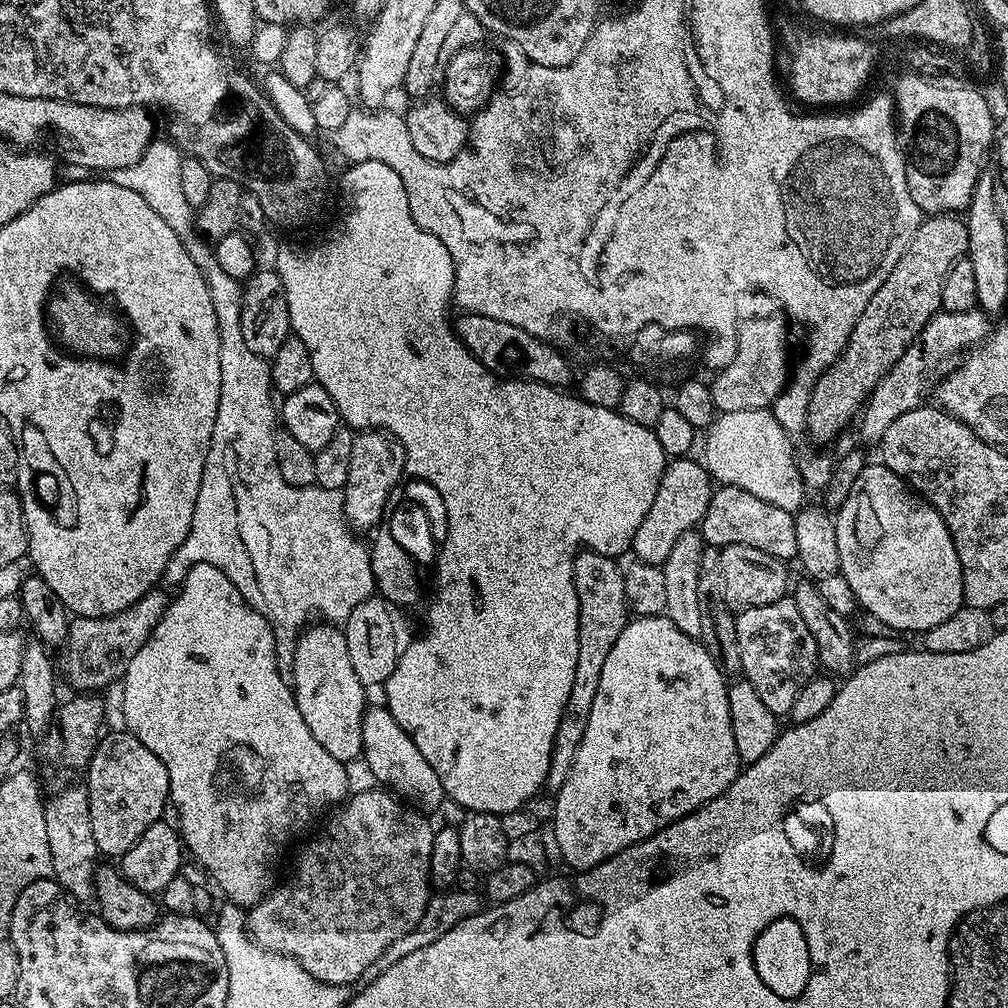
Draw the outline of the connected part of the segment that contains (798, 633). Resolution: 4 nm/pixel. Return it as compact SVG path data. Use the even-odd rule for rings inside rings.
M785 598L778 602L770 602L766 606L754 606L745 608L735 613L736 633L738 634L738 654L742 654L740 672L743 679L758 690L758 698L777 718L784 718L791 713L794 706L794 698L798 698L798 690L806 686L806 682L811 680L818 672L818 661L813 635L810 634L809 627L802 622L802 617L798 614L798 608L792 598Z

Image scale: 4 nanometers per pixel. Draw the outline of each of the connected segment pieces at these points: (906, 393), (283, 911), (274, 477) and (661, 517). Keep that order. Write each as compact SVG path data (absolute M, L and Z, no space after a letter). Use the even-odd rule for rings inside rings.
M941 310L932 316L930 322L926 322L926 326L918 334L918 338L908 347L906 354L902 354L902 358L894 362L894 366L882 377L878 386L874 386L874 390L865 400L858 416L861 438L872 446L879 445L882 434L886 434L894 418L906 414L906 410L921 407L925 403L924 391L928 387L931 389L941 379L949 365L961 354L967 353L988 339L990 335L988 320L989 317L979 310L970 312Z
M374 787L366 793L349 795L343 807L336 811L333 811L327 817L327 820L329 820L328 825L324 828L324 833L317 840L310 841L301 850L300 857L297 858L296 865L293 866L292 873L288 876L288 881L285 884L277 883L264 899L247 909L246 927L249 936L256 943L261 944L263 948L271 952L280 952L284 956L294 957L306 971L314 974L314 978L318 978L318 982L352 986L359 981L360 975L366 966L370 966L371 963L377 961L382 952L392 942L397 941L404 934L414 931L418 926L419 920L424 915L430 899L430 850L432 849L434 828L433 825L428 825L429 817L425 813L415 810L406 804L404 800L393 795L392 792L381 790L379 787Z
M163 138L153 139L148 148L142 154L142 158L138 158L138 162L134 162L134 166L126 166L122 170L114 170L110 173L110 178L118 186L126 186L126 190L134 190L134 194L139 194L146 206L150 206L154 210L154 214L158 214L158 218L162 218L162 222L166 222L166 226L170 226L170 230L174 230L174 234L178 234L178 238L184 243L186 254L190 254L194 266L198 266L198 270L204 275L206 282L206 290L210 290L210 302L214 302L214 318L218 318L218 330L220 331L220 349L218 350L218 366L220 367L220 397L218 398L218 414L214 422L214 434L212 441L208 447L208 457L206 458L206 466L202 470L202 486L198 486L198 502L194 506L194 518L190 526L190 534L186 534L186 538L182 542L182 546L178 546L178 550L174 550L174 554L170 558L170 562L164 571L163 583L165 585L173 584L179 586L183 584L186 574L196 564L209 564L210 566L218 566L218 570L222 570L222 574L226 574L226 578L230 578L230 582L234 582L234 586L242 594L242 598L246 598L246 602L252 609L257 610L258 614L262 614L267 620L267 624L271 626L276 644L276 661L280 667L281 674L288 678L292 675L292 663L294 662L294 650L296 649L296 637L300 635L302 629L313 619L312 615L317 612L321 621L327 622L333 626L343 625L344 621L350 618L350 614L358 606L362 606L362 602L373 599L376 592L376 579L372 573L372 554L367 543L363 544L357 533L348 527L348 520L344 516L344 494L341 490L326 490L325 488L310 487L310 488L295 488L286 482L282 482L282 474L278 474L278 466L274 458L274 438L272 437L274 425L278 420L278 408L274 403L268 404L274 397L272 389L272 374L270 364L267 359L258 354L254 354L254 350L246 347L246 338L242 338L242 326L240 325L240 307L242 306L242 298L244 290L241 281L230 278L230 274L226 274L226 270L222 270L222 266L218 266L218 258L216 257L216 249L205 237L201 236L196 226L196 212L190 206L190 202L186 202L186 193L182 191L182 162L184 156L179 148L172 143L171 139Z
M672 458L665 463L658 494L654 494L654 502L650 505L646 518L642 518L642 526L638 526L632 539L631 555L636 555L633 557L641 564L663 566L674 542L678 542L682 534L693 531L703 520L706 506L710 506L714 480L699 459L692 459Z

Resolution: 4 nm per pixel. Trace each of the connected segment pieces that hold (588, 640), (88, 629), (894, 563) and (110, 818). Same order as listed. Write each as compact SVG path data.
M591 550L577 551L572 561L572 581L578 594L578 666L574 666L574 686L570 686L570 698L560 719L556 742L552 745L552 761L546 781L549 789L555 790L566 782L574 754L586 734L586 722L590 718L590 706L594 706L594 694L598 694L598 678L602 678L602 666L609 656L618 634L630 619L626 590L624 589L624 568L613 557L603 556Z
M157 586L134 606L122 610L118 614L109 616L76 616L68 625L68 633L64 639L62 647L58 652L58 672L70 687L76 688L80 694L96 694L99 688L108 688L111 684L119 685L124 679L126 670L130 662L134 659L134 654L142 650L146 638L158 626L162 614L166 614L170 603L169 593L164 593L163 587Z
M868 462L864 466L834 519L838 534L839 575L850 582L857 605L863 611L865 608L874 619L881 620L888 627L885 629L896 634L923 634L938 626L938 622L946 622L946 618L950 618L950 614L959 608L965 607L962 566L958 562L958 550L954 550L954 538L950 538L946 522L932 504L913 492L904 479L891 472L885 464Z
M119 731L109 736L107 733L101 739L86 769L90 826L94 826L96 851L113 858L125 856L147 828L161 820L164 807L167 809L170 804L166 766L162 766L158 754L142 746L128 731Z

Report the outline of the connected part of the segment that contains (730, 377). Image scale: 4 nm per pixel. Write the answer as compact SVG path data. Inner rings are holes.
M771 298L761 299L761 316L748 316L739 321L736 326L736 353L729 364L715 373L710 380L712 397L717 413L738 410L754 410L755 408L768 408L778 398L784 385L790 379L790 364L788 368L788 328L785 317L777 311L778 305Z

